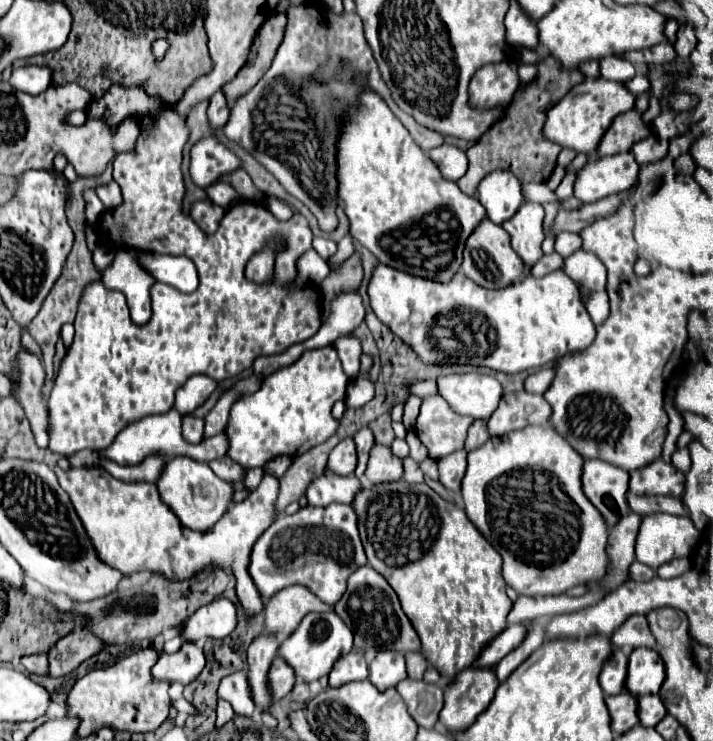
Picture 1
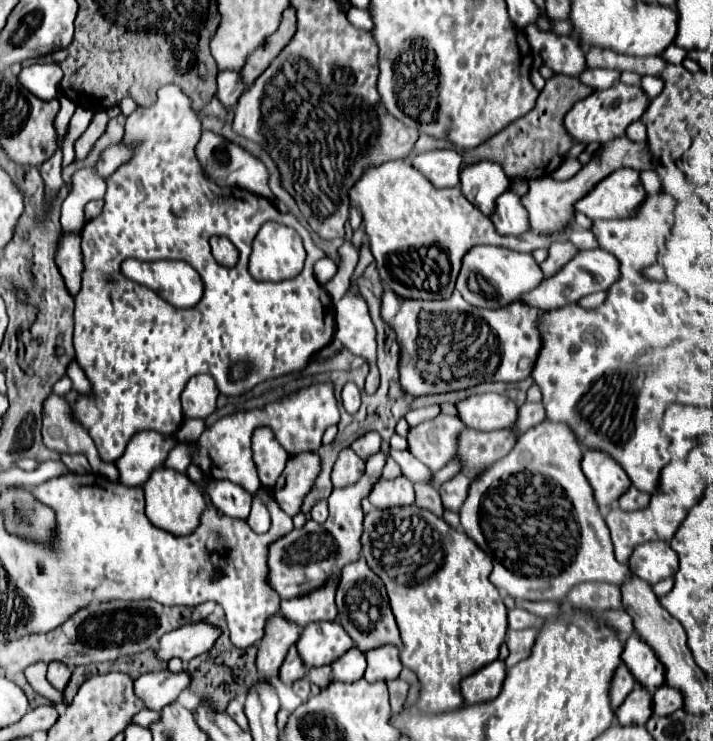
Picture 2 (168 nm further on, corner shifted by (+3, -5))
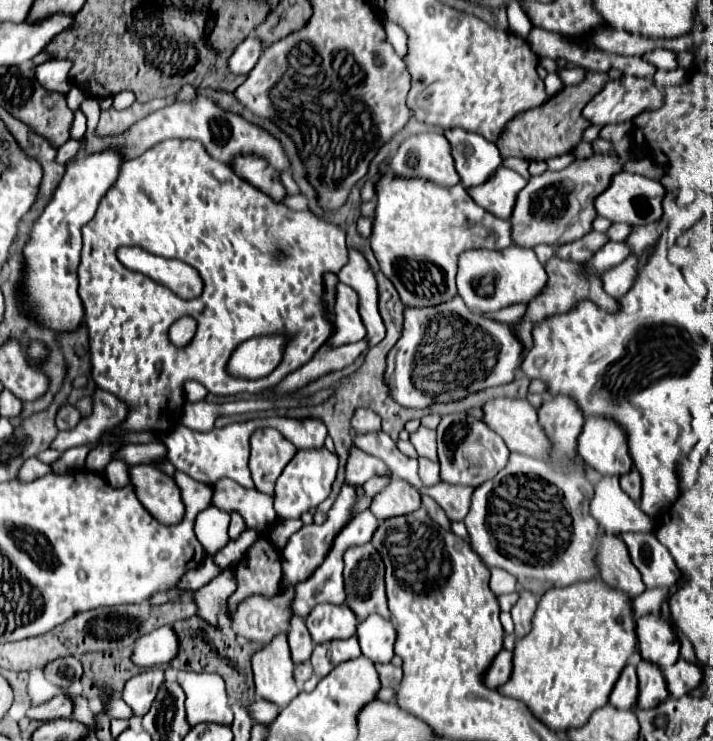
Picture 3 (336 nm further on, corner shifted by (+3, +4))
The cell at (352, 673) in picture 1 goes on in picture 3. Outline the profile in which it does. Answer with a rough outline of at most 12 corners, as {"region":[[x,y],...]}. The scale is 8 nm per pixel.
{"region":[[355,636],[317,644],[315,674],[327,676],[337,664],[361,656]]}

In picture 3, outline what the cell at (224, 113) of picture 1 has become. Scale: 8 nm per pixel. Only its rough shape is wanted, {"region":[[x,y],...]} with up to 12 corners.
{"region":[[251,34],[229,58],[233,74],[257,64],[263,42]]}

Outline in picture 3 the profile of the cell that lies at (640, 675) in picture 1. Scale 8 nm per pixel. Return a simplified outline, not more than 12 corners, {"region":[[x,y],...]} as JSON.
{"region":[[663,614],[637,620],[639,652],[659,668],[679,658],[679,638]]}

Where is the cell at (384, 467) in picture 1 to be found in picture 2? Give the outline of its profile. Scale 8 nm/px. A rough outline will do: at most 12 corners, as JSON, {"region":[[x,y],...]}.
{"region":[[405,475],[381,477],[369,493],[377,509],[409,505],[413,483]]}

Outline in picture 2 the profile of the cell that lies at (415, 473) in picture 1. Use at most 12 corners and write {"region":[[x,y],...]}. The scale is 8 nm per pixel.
{"region":[[415,483],[415,503],[443,515],[439,491],[429,483]]}

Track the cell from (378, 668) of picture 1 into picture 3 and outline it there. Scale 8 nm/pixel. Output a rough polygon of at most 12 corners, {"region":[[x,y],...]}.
{"region":[[371,614],[357,626],[363,656],[391,662],[391,620]]}

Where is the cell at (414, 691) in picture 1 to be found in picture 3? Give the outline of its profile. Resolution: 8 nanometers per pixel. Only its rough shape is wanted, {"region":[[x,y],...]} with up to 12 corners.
{"region":[[377,664],[381,686],[399,688],[401,668]]}

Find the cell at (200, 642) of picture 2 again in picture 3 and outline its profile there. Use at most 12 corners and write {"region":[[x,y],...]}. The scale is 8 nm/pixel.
{"region":[[163,626],[137,640],[131,662],[163,666],[177,656],[179,640]]}

